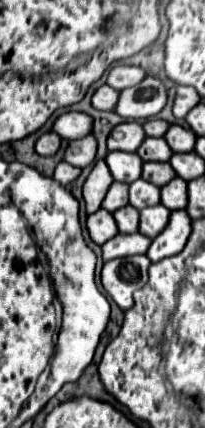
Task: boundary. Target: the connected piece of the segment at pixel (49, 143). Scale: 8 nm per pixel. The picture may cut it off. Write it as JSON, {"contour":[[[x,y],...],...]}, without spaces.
{"contour":[[[47,132],[47,134],[43,134],[43,136],[37,138],[35,150],[41,156],[53,156],[59,150],[59,144],[61,144],[61,138],[55,132]]]}

